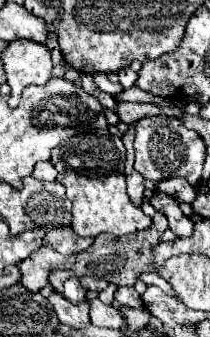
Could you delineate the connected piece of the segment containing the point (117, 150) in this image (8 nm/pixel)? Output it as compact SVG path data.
M106 129L82 131L72 139L60 143L50 157L58 171L58 183L64 185L66 197L72 201L72 229L80 237L96 237L100 233L112 233L116 237L138 233L150 227L152 219L138 209L128 193L124 181L126 149L120 137Z

